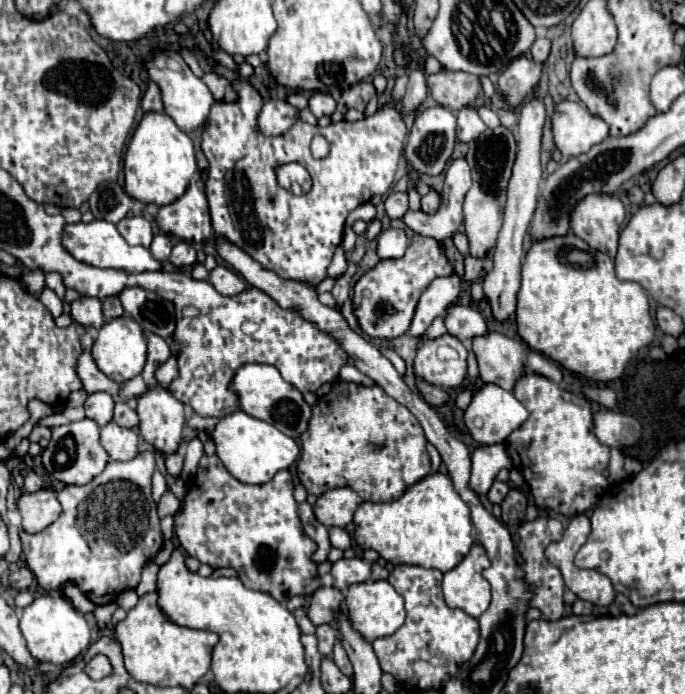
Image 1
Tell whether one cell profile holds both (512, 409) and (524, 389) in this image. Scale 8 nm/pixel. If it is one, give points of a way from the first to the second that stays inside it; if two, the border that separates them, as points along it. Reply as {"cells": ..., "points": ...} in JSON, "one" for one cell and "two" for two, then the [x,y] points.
{"cells":"two","points":[[505,444],[506,439],[529,418],[529,411],[515,398],[513,391]]}

